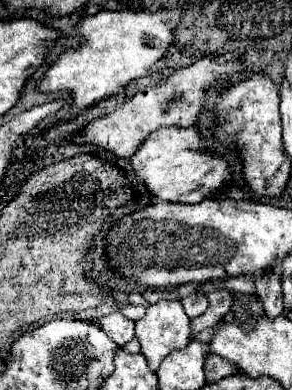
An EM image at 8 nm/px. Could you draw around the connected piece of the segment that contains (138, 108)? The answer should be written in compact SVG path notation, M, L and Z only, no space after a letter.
M199 59L193 65L175 71L171 77L163 79L157 87L149 87L145 91L135 93L131 99L127 99L121 107L117 107L113 113L99 117L95 121L89 121L81 131L69 137L75 145L93 145L101 147L111 155L117 157L129 157L137 147L141 145L141 139L149 135L151 131L157 131L161 127L191 127L197 119L197 113L203 105L205 89L219 81L221 77L229 77L231 73L241 71L243 65L239 61L227 61L227 63L215 63L213 59Z

